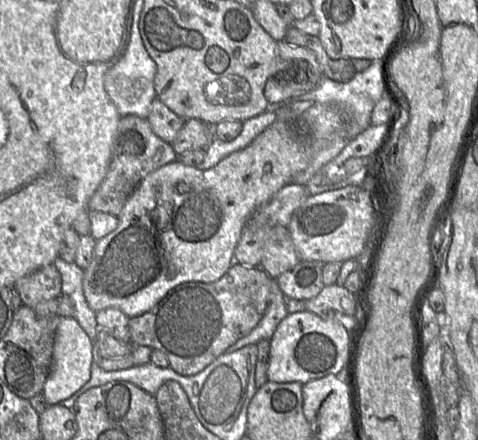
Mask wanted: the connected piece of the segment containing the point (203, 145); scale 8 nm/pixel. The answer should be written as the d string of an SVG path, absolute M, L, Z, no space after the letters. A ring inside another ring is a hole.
M188 119L171 143L178 156L198 149L206 149L214 139L214 131L198 119Z

